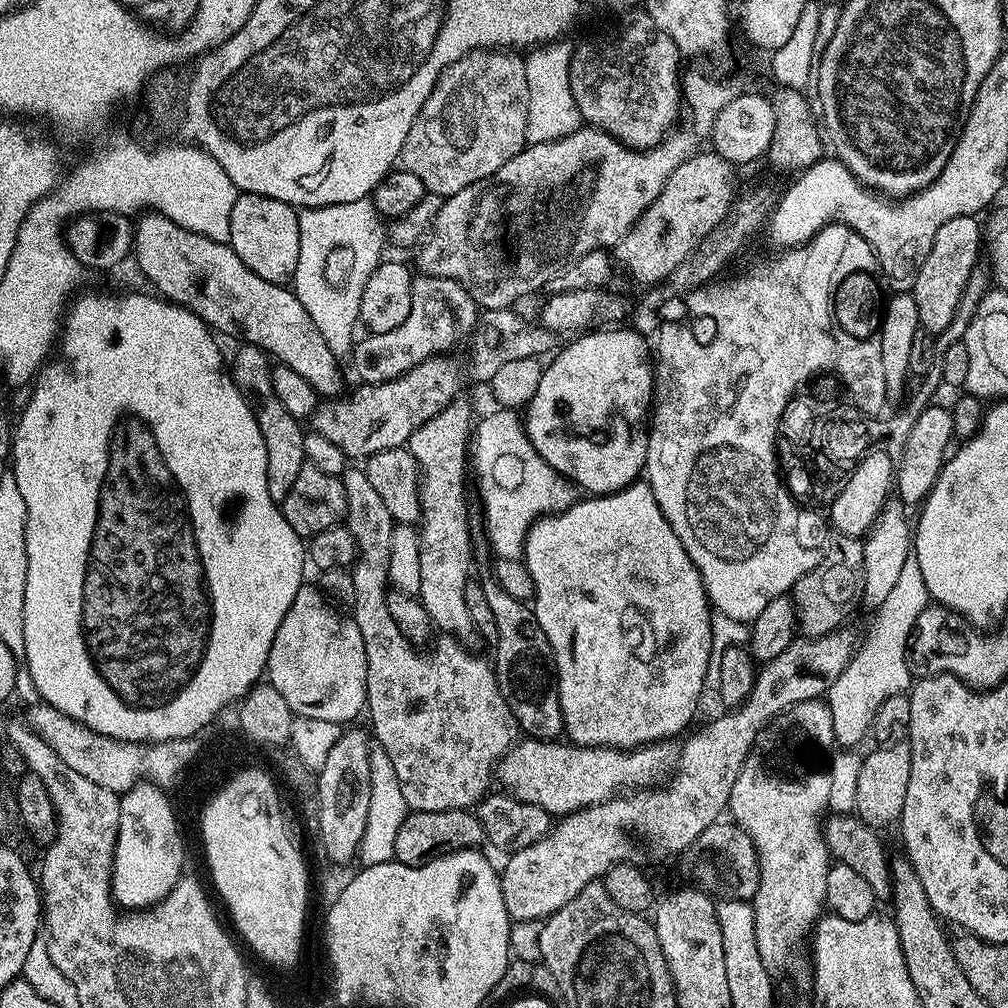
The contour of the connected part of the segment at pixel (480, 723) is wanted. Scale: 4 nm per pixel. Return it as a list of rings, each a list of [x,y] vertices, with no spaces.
[[[345,467],[342,479],[348,506],[346,526],[350,534],[354,534],[358,553],[355,564],[350,568],[350,615],[356,621],[358,630],[362,630],[362,646],[366,646],[366,716],[372,719],[371,735],[394,765],[394,774],[398,774],[398,782],[402,786],[402,798],[406,798],[411,811],[475,809],[489,795],[488,783],[493,783],[497,764],[518,740],[518,725],[514,714],[498,690],[493,665],[489,661],[487,664],[480,656],[471,656],[460,645],[463,643],[457,637],[451,634],[437,635],[436,645],[429,652],[419,652],[416,649],[419,647],[407,640],[402,630],[398,630],[388,605],[390,542],[394,538],[397,523],[390,510],[386,510],[382,494],[374,490],[363,467]]]

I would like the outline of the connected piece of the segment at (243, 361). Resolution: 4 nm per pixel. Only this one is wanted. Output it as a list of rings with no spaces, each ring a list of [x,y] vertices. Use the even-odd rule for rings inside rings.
[[[247,342],[239,345],[241,348],[237,350],[233,356],[230,356],[230,371],[232,380],[238,386],[238,390],[248,400],[248,405],[256,414],[258,422],[258,430],[262,430],[262,442],[266,442],[266,490],[270,490],[270,498],[276,505],[283,505],[286,494],[290,494],[290,486],[294,486],[298,474],[306,466],[304,458],[304,437],[306,435],[301,421],[294,418],[294,414],[290,414],[290,410],[286,410],[286,406],[282,406],[282,401],[278,399],[278,394],[274,392],[274,382],[272,381],[273,361],[267,352],[263,352],[258,346]]]

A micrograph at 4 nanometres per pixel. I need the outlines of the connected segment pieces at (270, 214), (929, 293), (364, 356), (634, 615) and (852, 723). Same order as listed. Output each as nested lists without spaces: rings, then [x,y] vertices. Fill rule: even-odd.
[[[252,192],[237,195],[234,210],[230,210],[230,243],[258,278],[266,278],[275,284],[291,281],[298,266],[300,245],[300,217],[297,209],[286,202],[256,196]]]
[[[976,216],[950,218],[950,222],[934,234],[934,246],[930,246],[930,254],[926,254],[926,262],[922,262],[922,270],[918,270],[918,278],[910,289],[914,306],[918,306],[921,329],[937,334],[950,326],[966,290],[966,282],[978,267],[976,259],[982,256],[982,224],[978,221]]]
[[[420,274],[412,282],[412,301],[406,322],[402,322],[402,326],[394,326],[394,330],[386,330],[386,334],[374,332],[365,335],[365,340],[357,339],[350,353],[350,361],[365,384],[393,380],[431,356],[451,353],[452,347],[463,336],[471,337],[475,333],[477,323],[476,299],[462,285],[450,278]]]
[[[646,482],[628,484],[622,490],[610,492],[606,496],[589,495],[577,499],[565,512],[554,512],[536,521],[524,540],[522,559],[528,565],[528,573],[534,589],[534,611],[536,620],[542,626],[546,638],[552,647],[552,657],[556,663],[556,685],[558,698],[562,706],[564,719],[563,735],[573,745],[582,748],[640,748],[656,741],[671,741],[692,720],[696,707],[700,704],[700,695],[706,692],[704,679],[708,673],[708,663],[714,655],[712,650],[712,618],[708,592],[700,572],[694,566],[686,546],[674,534],[674,526],[666,522],[666,514],[654,498],[654,490]]]
[[[910,555],[902,566],[897,585],[890,590],[889,597],[877,605],[865,640],[863,637],[846,670],[835,679],[826,694],[826,703],[833,719],[834,736],[839,747],[857,747],[856,744],[865,738],[867,732],[869,735],[880,706],[876,700],[882,703],[887,696],[901,695],[911,689],[912,666],[908,659],[908,649],[917,618],[929,604],[930,597],[922,570],[916,556]]]

